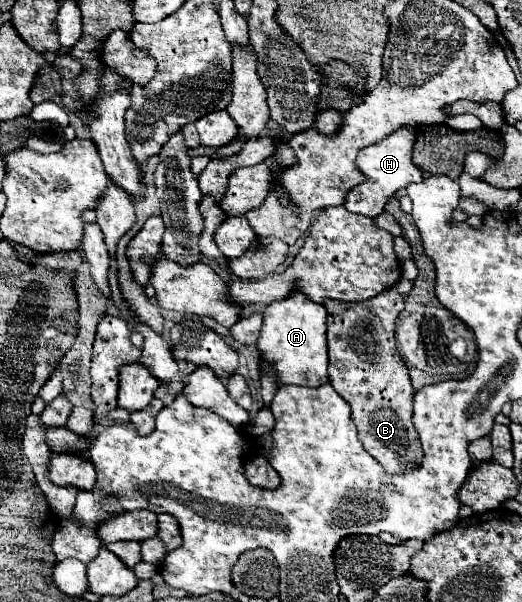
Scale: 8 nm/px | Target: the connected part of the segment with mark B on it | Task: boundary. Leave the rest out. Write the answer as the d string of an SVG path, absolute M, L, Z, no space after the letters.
M387 289L366 302L325 299L329 383L351 405L351 417L359 429L363 447L391 475L415 471L423 451L411 423L413 385L405 361L395 347L395 321L403 311L403 297Z

